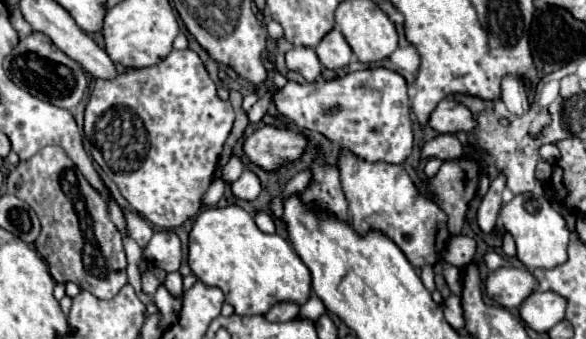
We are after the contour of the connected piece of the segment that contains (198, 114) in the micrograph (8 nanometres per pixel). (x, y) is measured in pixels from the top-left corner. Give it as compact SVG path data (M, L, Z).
M171 50L169 56L155 64L155 66L147 66L147 68L133 68L133 70L125 70L125 72L119 72L113 80L95 80L95 86L93 86L93 92L91 92L91 100L85 108L85 134L89 138L89 142L101 152L101 168L105 172L105 176L113 176L111 180L119 186L123 198L131 204L131 208L141 214L145 220L149 220L151 224L155 224L157 228L163 228L163 230L169 230L169 228L177 228L181 226L185 220L193 218L199 214L201 206L203 206L203 194L207 192L209 184L213 182L213 174L215 174L215 168L217 168L217 162L219 162L219 154L223 150L223 144L227 140L227 136L231 134L231 128L233 128L233 106L231 102L223 102L217 98L217 86L215 82L209 78L201 58L193 52L193 50Z

